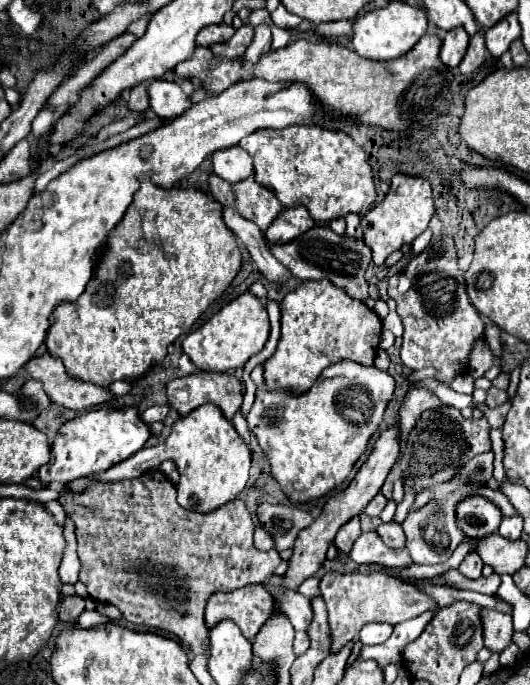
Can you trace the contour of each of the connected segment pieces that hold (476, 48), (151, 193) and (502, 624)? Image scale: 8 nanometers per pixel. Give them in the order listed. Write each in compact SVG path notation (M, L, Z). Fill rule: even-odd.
M478 32L476 36L470 38L470 44L468 44L468 50L464 54L464 60L460 62L460 72L462 74L470 74L474 72L486 58L486 48L484 48L484 32Z
M144 182L124 218L108 234L106 250L80 300L60 302L54 308L46 348L62 360L70 376L92 384L110 386L116 380L140 378L164 360L168 346L180 334L186 334L202 312L224 294L238 270L240 250L232 230L222 220L220 202L196 188L160 188Z
M480 610L484 644L492 652L502 652L512 642L512 616L496 612L496 610Z

